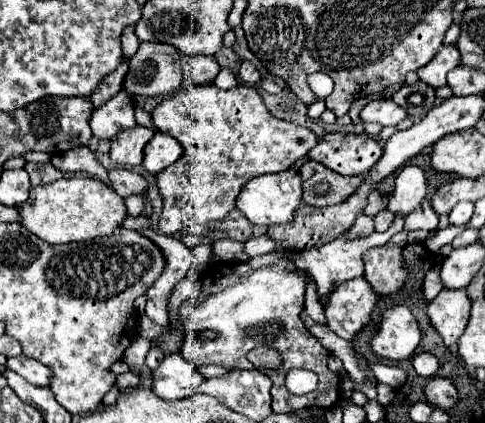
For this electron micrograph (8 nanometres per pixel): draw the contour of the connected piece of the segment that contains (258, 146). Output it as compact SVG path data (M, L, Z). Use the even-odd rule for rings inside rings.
M214 84L184 88L182 92L164 98L150 112L150 118L160 132L170 134L184 148L184 154L178 158L178 162L156 174L158 188L164 198L164 212L158 222L162 234L176 234L196 224L226 218L230 210L236 208L236 196L250 178L288 170L320 142L320 138L312 130L272 116L258 90L246 84L234 86L230 90L220 90Z

